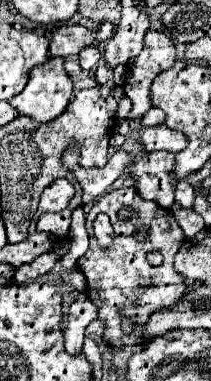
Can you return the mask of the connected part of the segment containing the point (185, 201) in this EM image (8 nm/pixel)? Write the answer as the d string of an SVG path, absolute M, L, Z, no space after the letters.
M182 179L178 181L178 187L176 187L176 201L182 205L182 207L192 207L194 205L194 189L190 185L188 179Z

